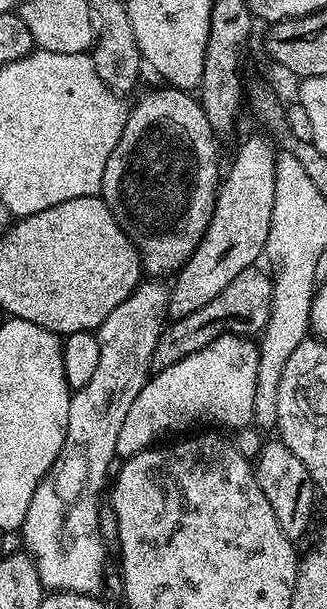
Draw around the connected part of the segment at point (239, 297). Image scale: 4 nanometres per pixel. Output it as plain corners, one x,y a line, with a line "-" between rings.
254,266
243,270
243,274
239,274
239,278
234,278
218,296
211,298
207,306
195,310
195,314
179,316
166,323
159,334
159,342
155,342
152,371
159,373
174,368
179,362
188,360
191,354
204,352
208,344
221,336
253,338
264,333
271,314
273,282
268,271
260,272
259,269
260,267

